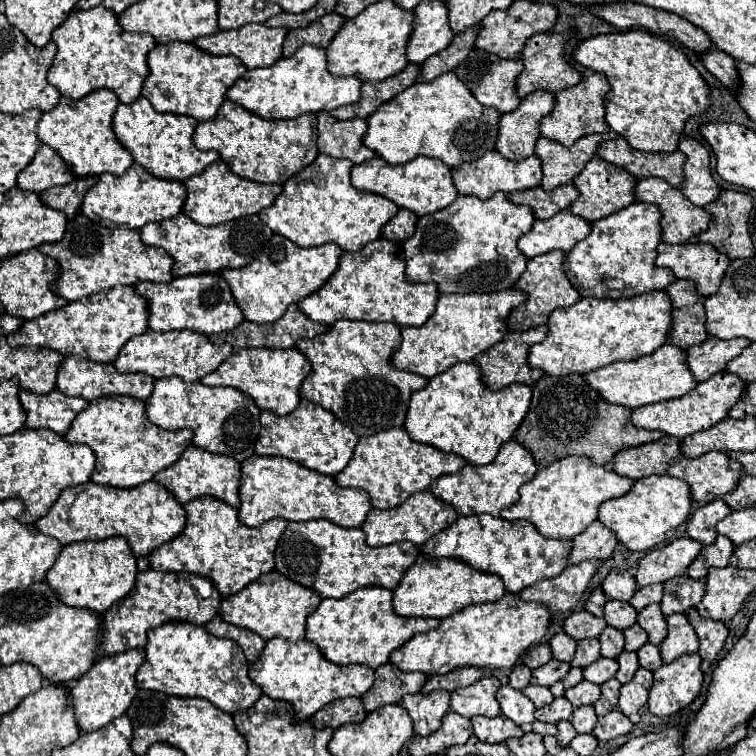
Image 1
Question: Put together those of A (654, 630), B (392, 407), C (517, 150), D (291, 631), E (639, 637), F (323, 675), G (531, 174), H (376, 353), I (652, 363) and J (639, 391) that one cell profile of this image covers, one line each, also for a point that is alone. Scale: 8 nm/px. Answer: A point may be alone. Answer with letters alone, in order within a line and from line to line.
A
B H
C
D
E
F
G
I J

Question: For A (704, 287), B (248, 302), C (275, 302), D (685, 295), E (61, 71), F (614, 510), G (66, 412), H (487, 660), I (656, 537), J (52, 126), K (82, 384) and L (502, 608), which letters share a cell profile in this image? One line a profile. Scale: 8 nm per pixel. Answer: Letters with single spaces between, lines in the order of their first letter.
A
B C
D
E
F I
G
H L
J
K

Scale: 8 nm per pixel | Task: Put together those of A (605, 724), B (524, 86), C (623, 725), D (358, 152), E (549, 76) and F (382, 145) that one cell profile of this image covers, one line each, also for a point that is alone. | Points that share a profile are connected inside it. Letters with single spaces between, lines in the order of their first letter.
A C
B E
D
F

